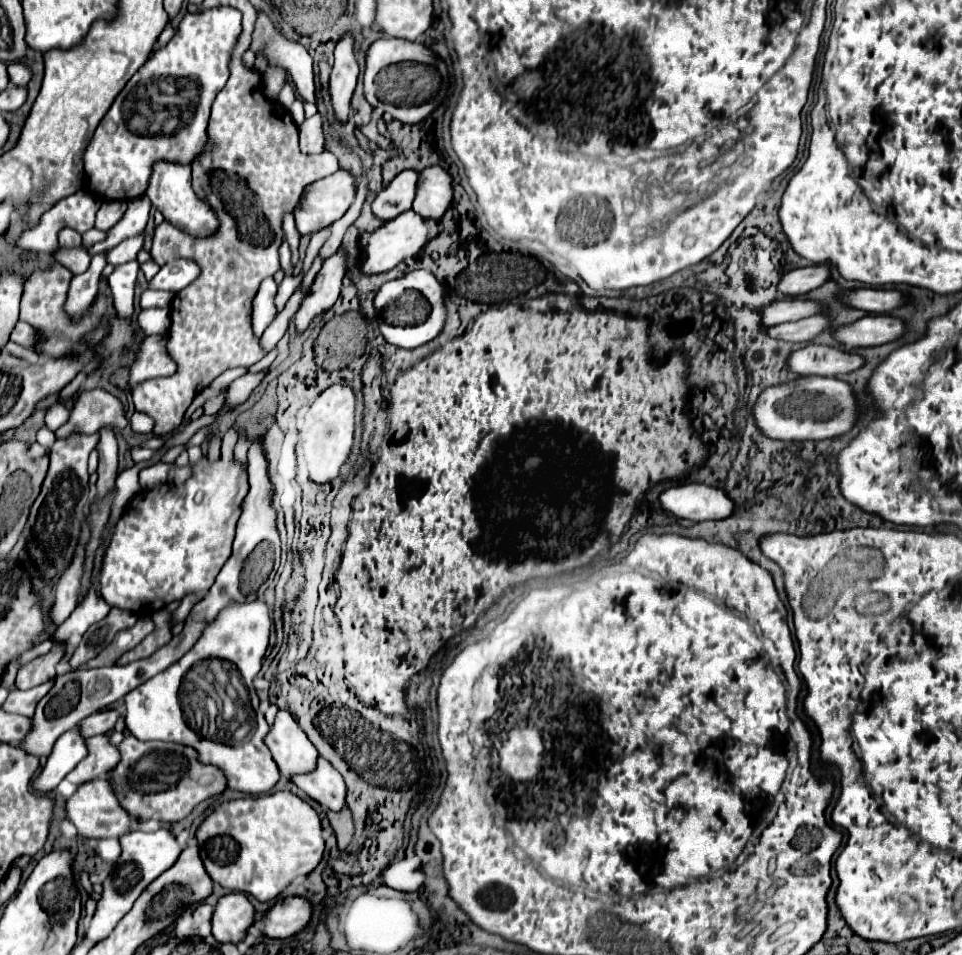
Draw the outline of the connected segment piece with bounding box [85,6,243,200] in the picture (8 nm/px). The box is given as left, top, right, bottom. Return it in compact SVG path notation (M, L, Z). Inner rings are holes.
M221 6L221 8L213 8L213 10L207 10L207 12L201 12L201 14L185 14L183 20L181 20L181 26L177 30L177 34L169 40L167 46L163 46L161 50L157 50L133 76L131 80L127 82L127 86L119 92L119 96L115 98L113 106L109 108L109 112L105 114L105 118L101 120L101 124L97 126L95 134L93 134L93 140L89 142L87 150L85 150L85 172L87 172L87 186L91 192L95 192L99 198L103 200L129 200L131 198L131 192L133 192L133 198L145 194L145 188L149 184L149 174L151 174L151 164L157 160L157 158L169 158L173 162L185 162L185 164L191 164L193 158L203 150L205 146L205 130L207 130L207 120L209 120L209 112L211 112L211 104L215 100L215 96L223 90L223 86L227 84L227 78L229 78L229 62L231 62L231 54L235 50L235 44L237 44L237 38L241 34L241 12L235 10L235 8L227 8L227 6ZM163 88L175 88L175 108L173 108L173 102L171 106L163 104L161 96L165 90Z

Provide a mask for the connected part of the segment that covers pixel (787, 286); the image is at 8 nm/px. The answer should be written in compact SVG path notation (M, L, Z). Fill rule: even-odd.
M815 264L815 266L797 268L797 270L787 272L779 282L779 290L783 294L801 296L801 294L807 294L807 292L823 286L829 280L831 280L831 266L829 264Z

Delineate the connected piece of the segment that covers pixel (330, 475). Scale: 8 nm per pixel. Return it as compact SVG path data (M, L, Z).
M343 384L329 386L331 390L323 390L313 404L319 404L319 408L313 408L311 404L311 420L307 420L307 430L301 434L301 444L297 450L299 462L307 464L307 478L319 486L331 486L333 480L339 478L341 466L349 460L355 440L355 392L353 388Z

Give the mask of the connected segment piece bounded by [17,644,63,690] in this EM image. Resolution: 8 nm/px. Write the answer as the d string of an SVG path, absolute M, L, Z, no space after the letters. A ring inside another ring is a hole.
M59 644L53 646L53 650L45 656L39 656L37 660L25 664L17 674L17 688L29 690L33 686L39 686L51 678L55 678L55 664L61 660L63 648Z

